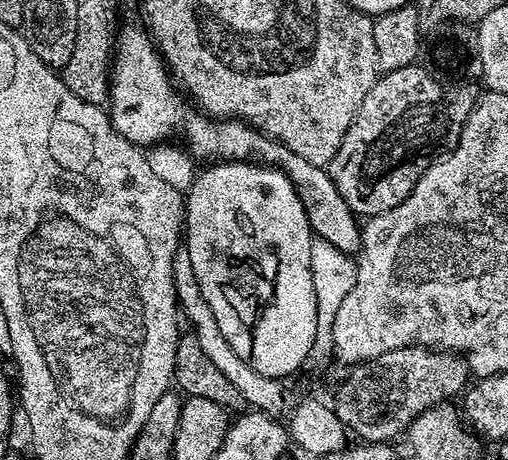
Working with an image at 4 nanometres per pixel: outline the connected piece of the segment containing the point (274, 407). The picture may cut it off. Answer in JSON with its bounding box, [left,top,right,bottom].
[172,250,284,414]

